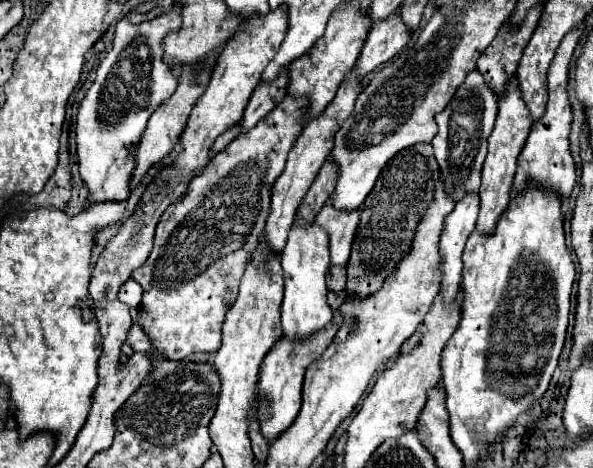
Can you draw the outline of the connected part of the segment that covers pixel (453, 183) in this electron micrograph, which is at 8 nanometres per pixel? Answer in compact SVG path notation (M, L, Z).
M471 71L457 89L449 107L445 107L445 111L435 117L439 131L433 137L431 145L435 151L435 159L441 167L445 193L453 201L463 199L467 193L479 193L481 167L487 153L487 137L493 131L495 115L497 115L497 99L493 99L493 91L485 87L485 81L481 79L479 71Z

